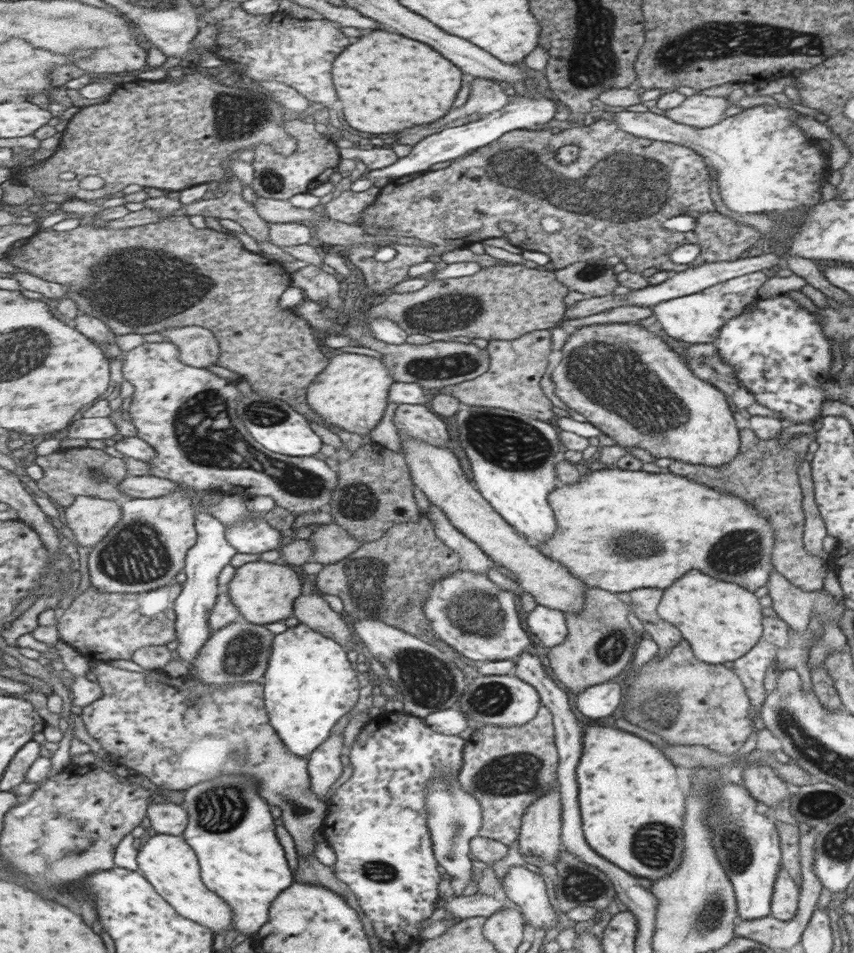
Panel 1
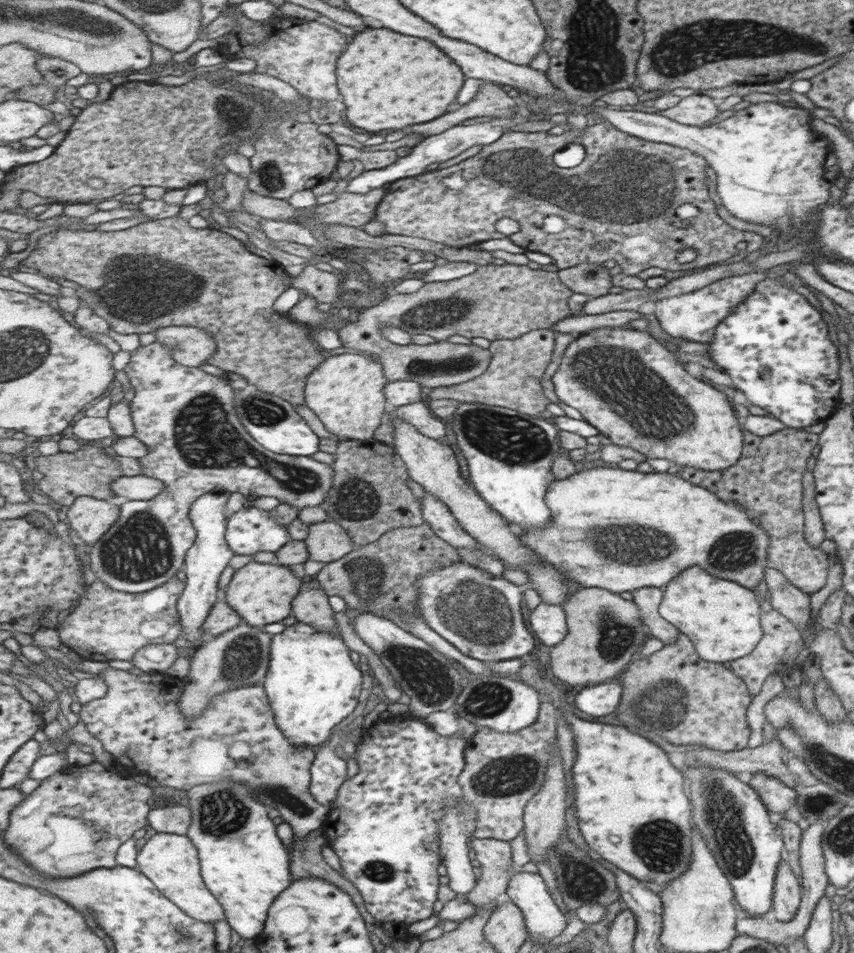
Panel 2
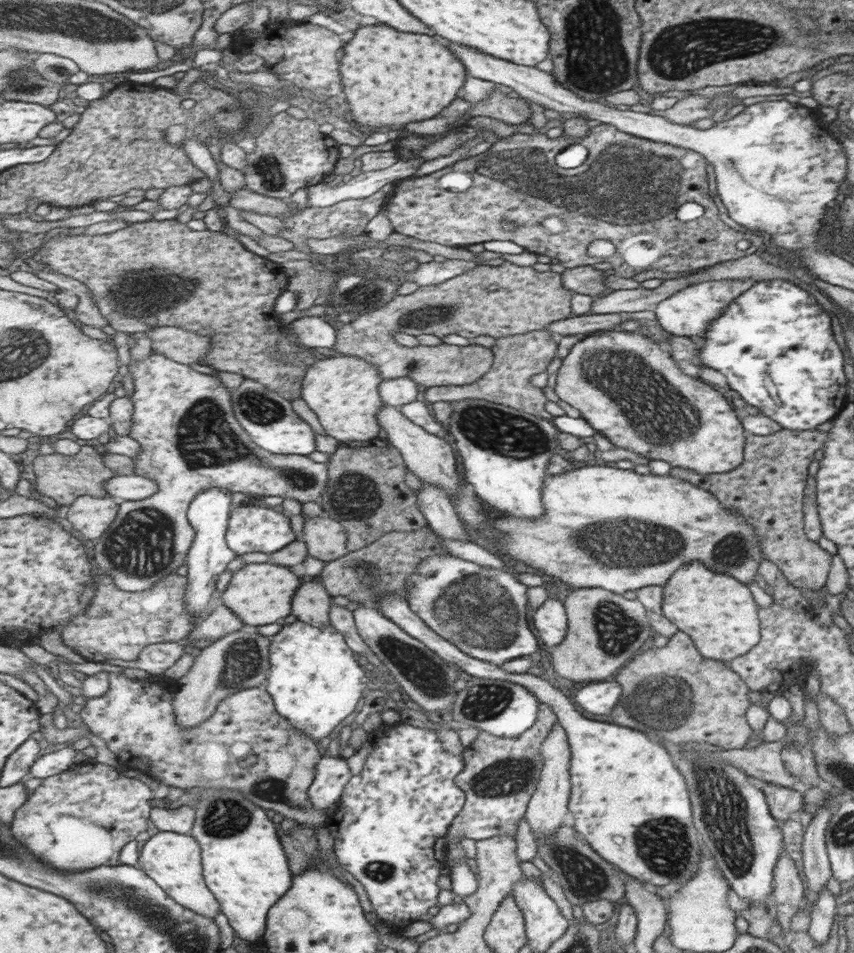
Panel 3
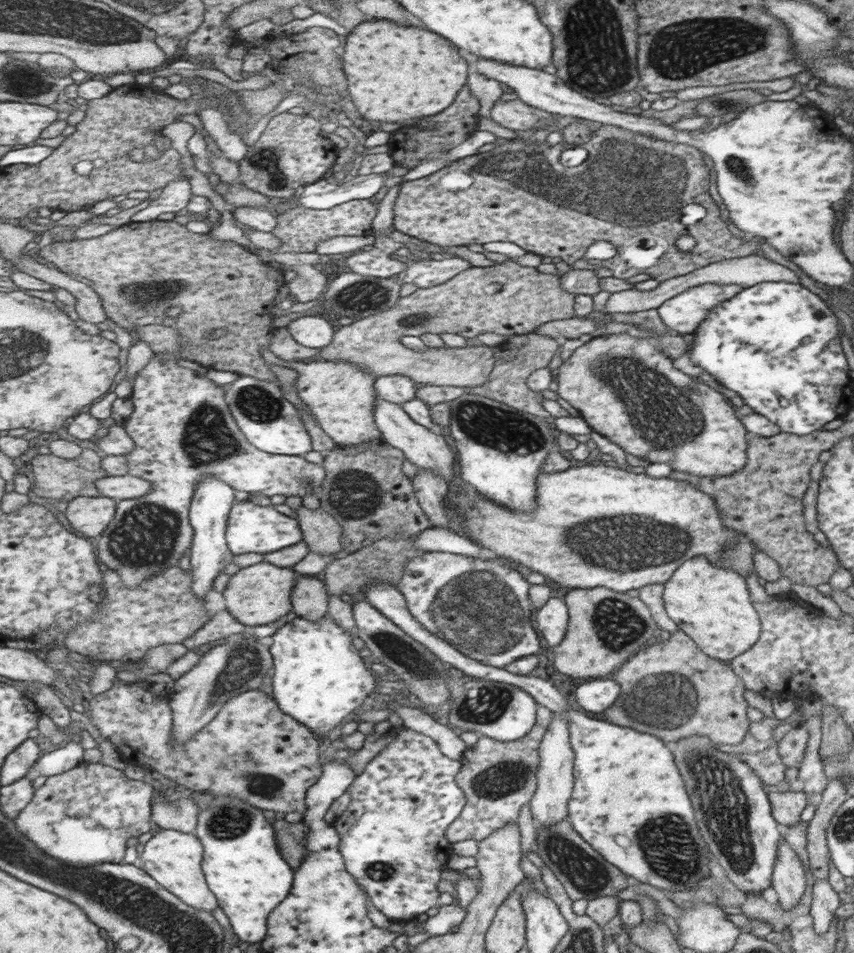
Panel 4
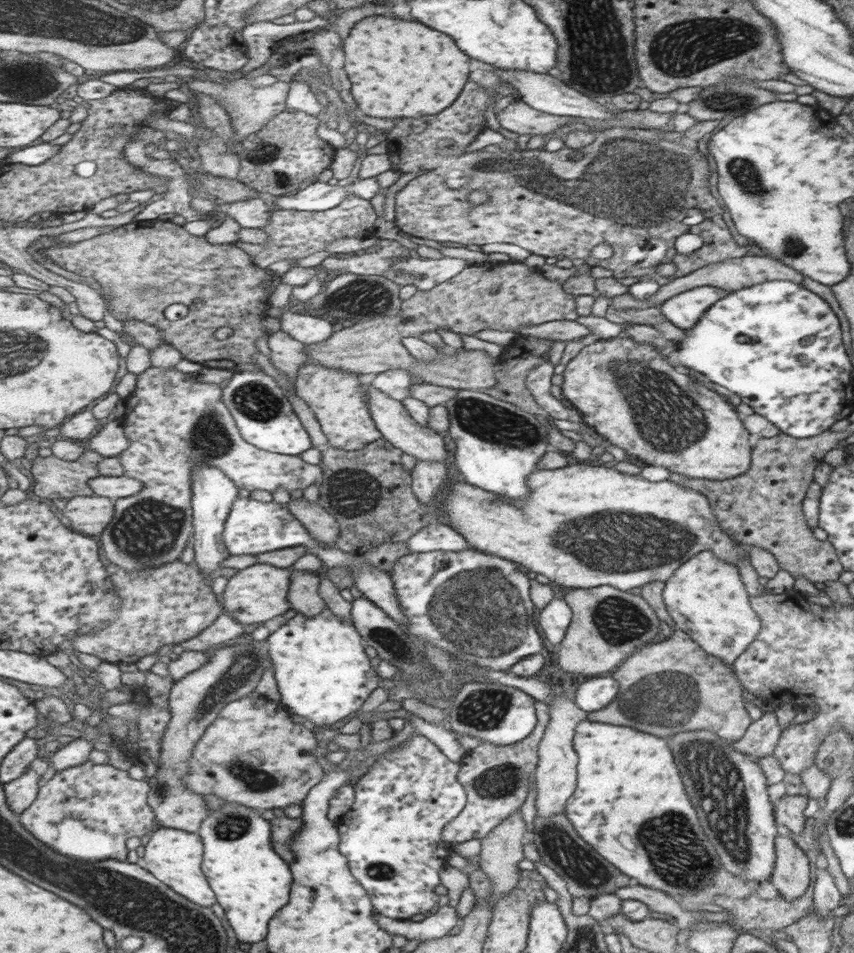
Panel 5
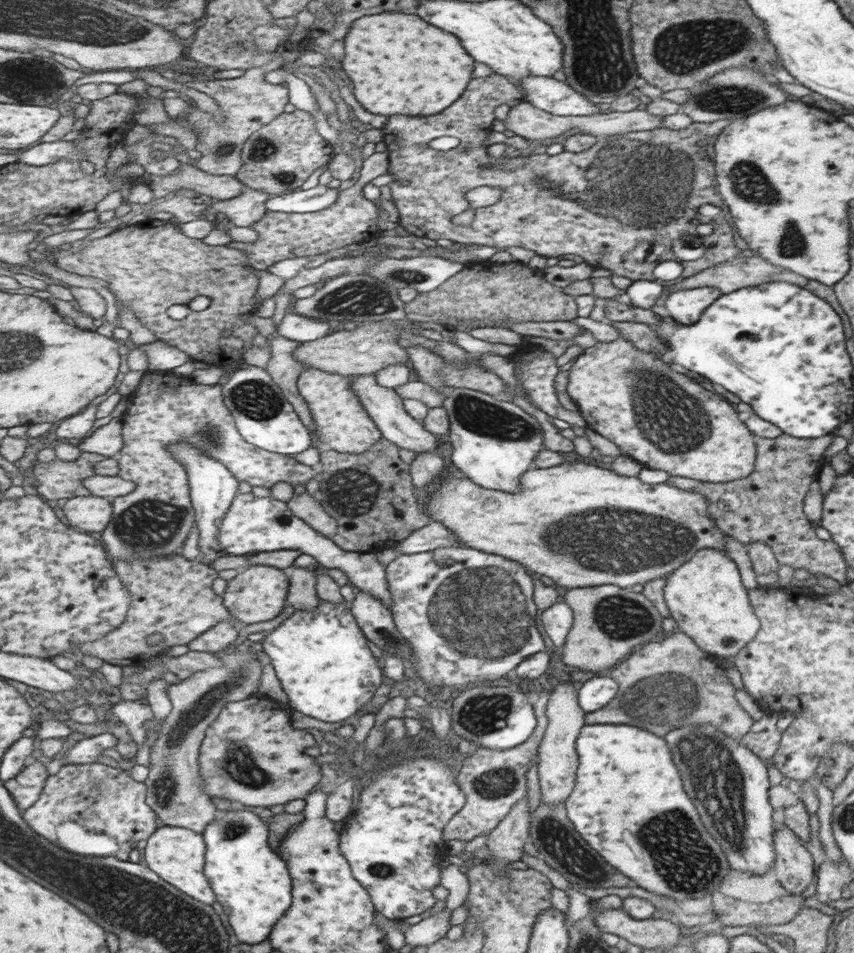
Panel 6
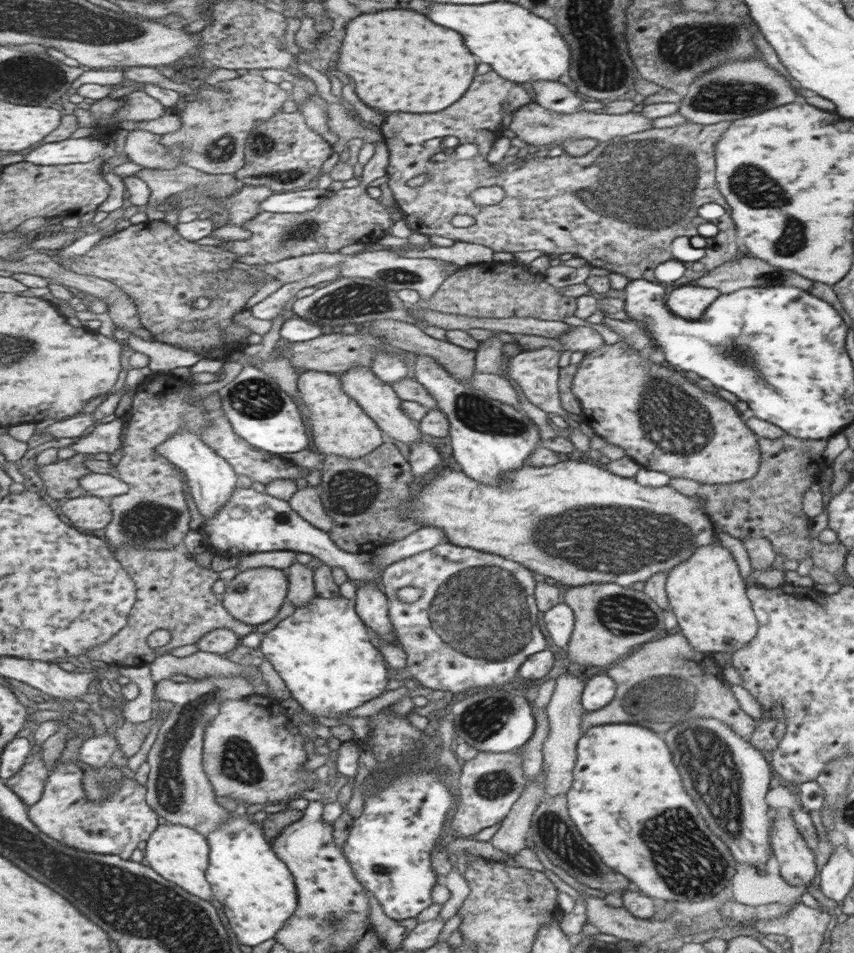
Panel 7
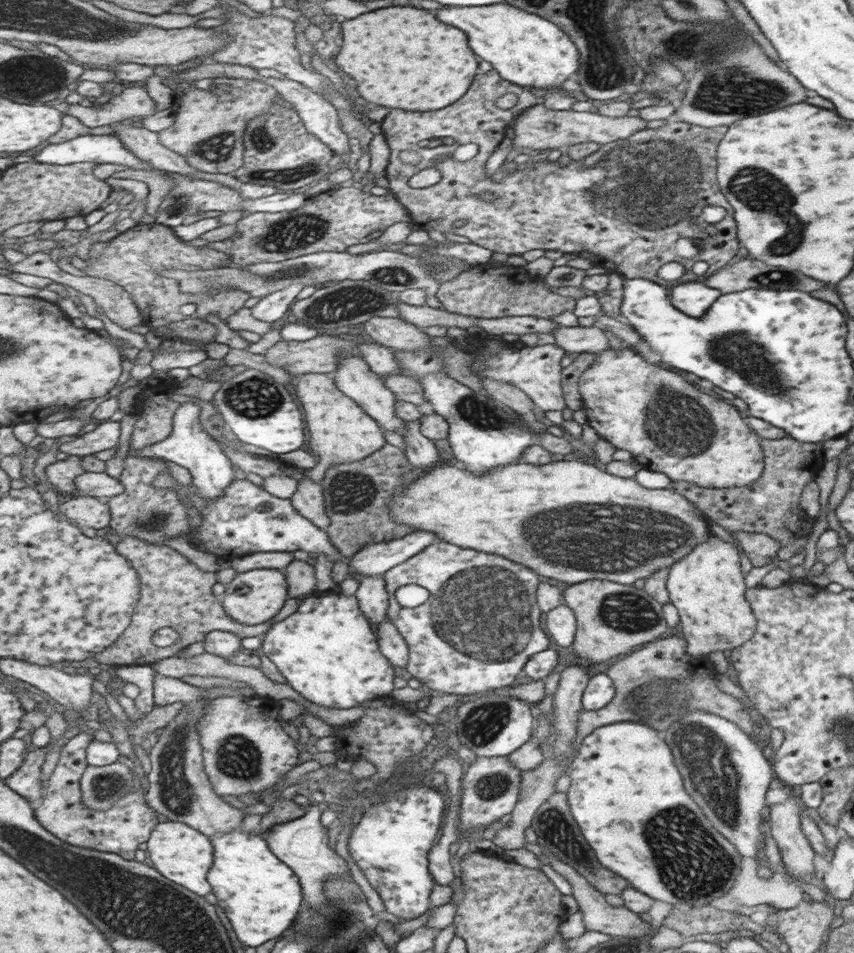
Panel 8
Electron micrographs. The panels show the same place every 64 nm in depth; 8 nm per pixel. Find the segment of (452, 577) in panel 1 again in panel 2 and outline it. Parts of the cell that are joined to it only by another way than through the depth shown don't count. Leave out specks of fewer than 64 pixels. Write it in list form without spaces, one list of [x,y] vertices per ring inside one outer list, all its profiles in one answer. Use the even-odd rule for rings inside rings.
[[[460,561],[443,568],[435,566],[421,574],[416,584],[421,589],[418,608],[422,619],[461,654],[491,663],[523,656],[533,648],[533,640],[521,622],[519,585],[509,584],[503,576],[492,576],[477,566]],[[437,610],[449,610],[449,630],[441,624]]]

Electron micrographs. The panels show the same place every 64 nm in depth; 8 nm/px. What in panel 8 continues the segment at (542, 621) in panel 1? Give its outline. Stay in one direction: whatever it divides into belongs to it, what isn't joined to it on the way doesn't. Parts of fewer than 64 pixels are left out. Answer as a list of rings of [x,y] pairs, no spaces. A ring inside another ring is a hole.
[[[559,605],[545,613],[545,630],[548,630],[554,644],[568,648],[576,636],[575,615],[567,606]]]

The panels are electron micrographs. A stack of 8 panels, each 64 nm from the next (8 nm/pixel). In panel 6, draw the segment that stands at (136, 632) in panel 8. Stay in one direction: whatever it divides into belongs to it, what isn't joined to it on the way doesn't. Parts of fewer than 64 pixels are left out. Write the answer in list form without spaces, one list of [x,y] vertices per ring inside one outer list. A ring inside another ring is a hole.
[[[177,554],[159,558],[137,558],[131,564],[119,560],[115,562],[115,570],[121,582],[131,592],[132,602],[127,618],[120,627],[103,635],[101,639],[81,643],[82,654],[96,656],[105,663],[123,667],[131,662],[157,656],[165,648],[188,645],[227,618],[239,630],[245,625],[228,613],[224,598],[214,590],[214,582],[219,578],[218,571],[209,568],[208,563],[201,562],[200,559],[186,560],[181,554]],[[153,634],[161,634],[165,641],[153,645],[149,642]]]

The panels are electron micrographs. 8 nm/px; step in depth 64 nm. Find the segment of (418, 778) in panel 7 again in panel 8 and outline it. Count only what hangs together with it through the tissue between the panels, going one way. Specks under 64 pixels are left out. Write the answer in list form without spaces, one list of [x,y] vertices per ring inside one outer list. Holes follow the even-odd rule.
[[[423,784],[403,786],[385,800],[365,806],[363,816],[352,830],[348,852],[371,888],[379,894],[384,913],[411,920],[429,908],[433,880],[428,870],[429,848],[441,826],[443,796]]]

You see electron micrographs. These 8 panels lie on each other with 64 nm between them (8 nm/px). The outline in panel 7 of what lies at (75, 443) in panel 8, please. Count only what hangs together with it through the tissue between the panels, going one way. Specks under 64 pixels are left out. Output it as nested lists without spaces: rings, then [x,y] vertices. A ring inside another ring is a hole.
[[[121,417],[110,423],[97,424],[95,429],[83,436],[69,447],[75,449],[79,454],[115,454],[121,444],[121,434],[123,434],[123,420]]]

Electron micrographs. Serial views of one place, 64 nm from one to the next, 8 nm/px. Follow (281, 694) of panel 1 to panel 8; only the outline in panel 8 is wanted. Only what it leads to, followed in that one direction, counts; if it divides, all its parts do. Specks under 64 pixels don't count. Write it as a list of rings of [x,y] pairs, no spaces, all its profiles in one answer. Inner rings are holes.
[[[331,592],[307,597],[294,613],[275,623],[263,637],[261,653],[276,665],[288,684],[317,706],[355,708],[361,702],[377,699],[377,696],[383,697],[383,692],[393,690],[393,668],[379,654],[375,636],[367,624],[364,612],[357,605],[355,594],[346,596],[340,592]]]

